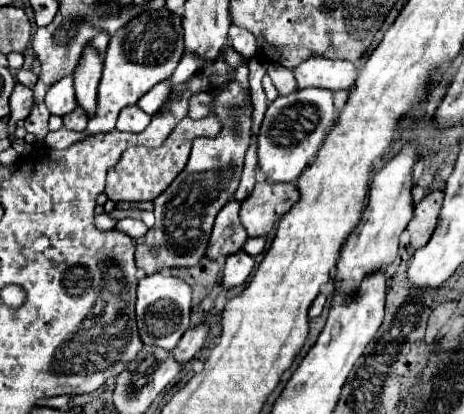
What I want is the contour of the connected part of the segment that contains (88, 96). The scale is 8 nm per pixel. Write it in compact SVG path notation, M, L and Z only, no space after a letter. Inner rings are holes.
M87 44L73 76L75 76L77 102L87 110L89 118L91 114L95 114L95 98L101 74L103 74L103 56L91 44Z

